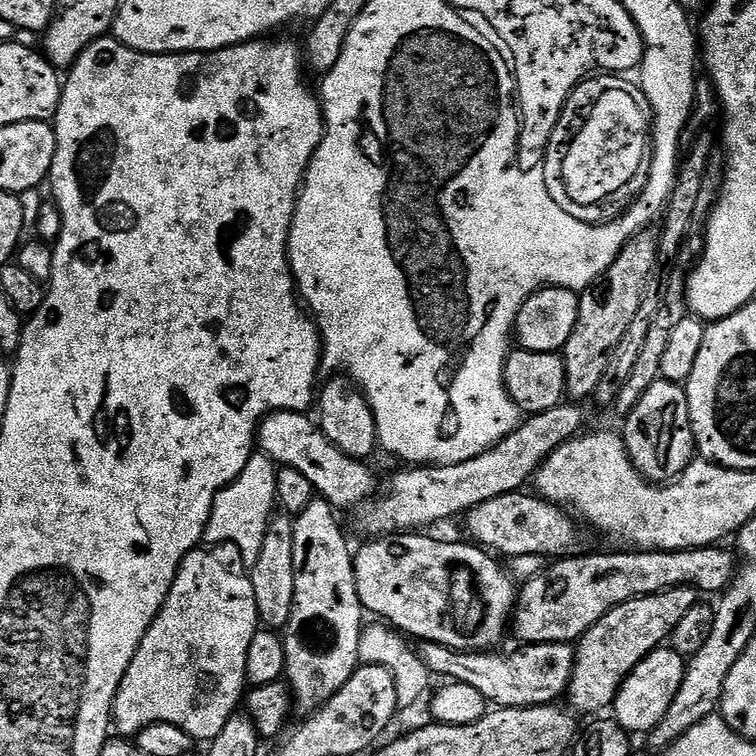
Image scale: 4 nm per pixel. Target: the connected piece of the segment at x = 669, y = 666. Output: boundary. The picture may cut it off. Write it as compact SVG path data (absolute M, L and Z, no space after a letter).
M670 646L655 648L645 660L638 662L634 670L622 682L616 692L614 701L614 718L629 734L647 734L666 718L666 710L670 710L670 702L678 694L678 686L682 686L685 657L678 655Z

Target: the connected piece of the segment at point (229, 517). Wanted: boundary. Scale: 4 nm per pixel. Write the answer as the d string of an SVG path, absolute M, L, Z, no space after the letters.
M254 454L250 462L246 462L246 470L242 470L242 474L238 474L238 478L222 488L214 498L204 540L212 544L233 544L240 551L245 565L250 566L258 562L258 554L262 554L262 538L266 538L268 523L272 521L276 507L276 477L272 459Z

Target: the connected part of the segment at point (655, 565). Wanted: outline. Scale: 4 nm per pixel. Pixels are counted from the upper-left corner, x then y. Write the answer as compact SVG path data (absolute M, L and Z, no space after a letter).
M724 546L687 548L681 552L620 551L624 552L600 552L597 556L565 555L549 563L552 565L545 570L544 576L536 576L525 588L521 587L514 609L514 632L516 628L516 636L520 642L524 644L545 644L546 642L572 644L585 636L610 609L622 606L627 600L635 600L638 596L653 596L656 592L664 592L668 588L689 586L695 586L701 593L720 594L732 583L738 571L737 557L731 551L728 553Z

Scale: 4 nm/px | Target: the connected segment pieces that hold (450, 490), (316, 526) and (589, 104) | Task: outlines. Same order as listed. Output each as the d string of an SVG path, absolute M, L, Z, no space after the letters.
M561 402L545 412L529 415L520 427L507 437L507 439L494 445L490 450L478 454L478 458L470 458L466 462L457 464L442 464L439 466L408 466L405 472L396 472L388 484L388 492L381 491L375 498L367 501L359 509L360 528L372 538L391 536L397 532L407 533L409 530L420 530L423 524L440 524L451 516L463 517L477 508L482 502L490 502L490 498L498 498L502 494L519 492L524 484L533 479L537 470L548 461L548 456L555 448L568 440L574 440L585 431L584 423L588 420L588 407L584 402Z
M313 498L310 506L302 514L294 517L294 606L288 624L282 629L282 639L286 650L284 676L292 690L292 698L297 709L311 714L327 702L361 665L359 658L359 640L366 624L366 613L360 605L356 579L354 578L353 549L348 549L348 540L336 521L337 509L322 499Z
M598 74L583 79L581 85L569 96L558 120L555 119L552 132L546 140L548 146L544 168L542 167L542 179L550 194L557 199L558 206L562 206L566 214L584 222L588 222L590 204L608 196L616 188L630 182L630 176L638 174L635 170L647 159L648 147L654 139L651 108L643 89L633 81L630 83L616 76L619 75Z

